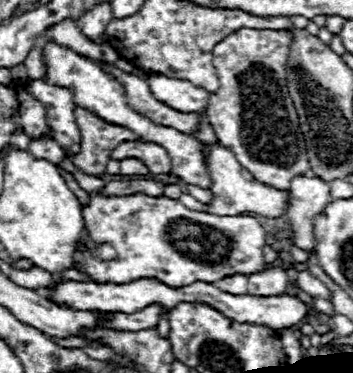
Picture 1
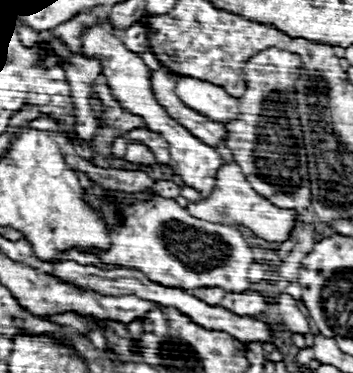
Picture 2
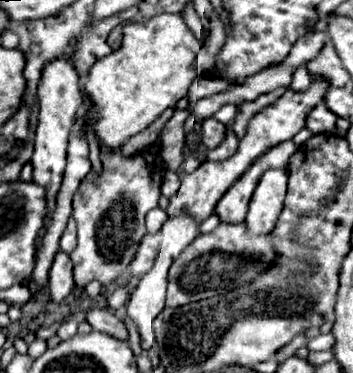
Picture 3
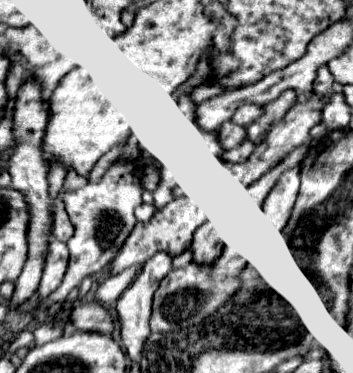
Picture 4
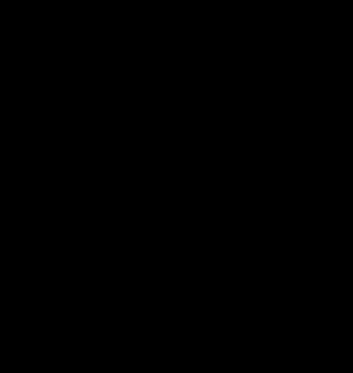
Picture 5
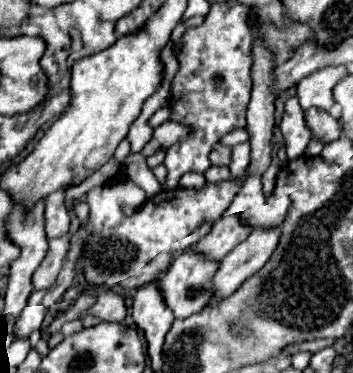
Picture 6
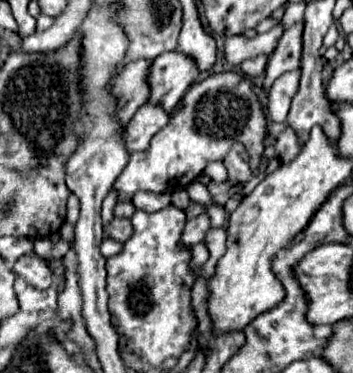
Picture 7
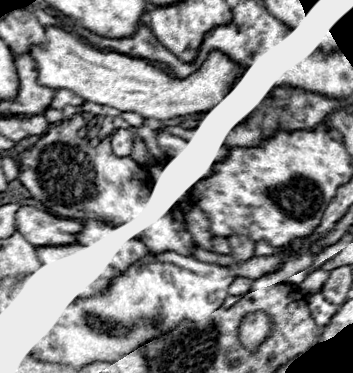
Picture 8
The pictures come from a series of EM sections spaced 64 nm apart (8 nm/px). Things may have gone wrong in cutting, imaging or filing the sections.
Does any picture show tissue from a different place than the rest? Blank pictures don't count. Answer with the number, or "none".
none

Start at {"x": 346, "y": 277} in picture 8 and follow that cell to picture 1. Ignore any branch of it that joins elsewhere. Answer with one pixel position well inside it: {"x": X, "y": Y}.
{"x": 93, "y": 21}

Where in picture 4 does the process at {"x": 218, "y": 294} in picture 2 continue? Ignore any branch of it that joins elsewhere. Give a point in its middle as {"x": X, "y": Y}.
{"x": 63, "y": 228}

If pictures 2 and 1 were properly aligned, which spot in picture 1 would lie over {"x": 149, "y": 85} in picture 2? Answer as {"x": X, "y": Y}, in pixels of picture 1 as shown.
{"x": 128, "y": 93}

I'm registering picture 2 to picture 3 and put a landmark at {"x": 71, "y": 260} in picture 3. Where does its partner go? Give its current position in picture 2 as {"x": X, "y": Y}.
{"x": 228, "y": 294}

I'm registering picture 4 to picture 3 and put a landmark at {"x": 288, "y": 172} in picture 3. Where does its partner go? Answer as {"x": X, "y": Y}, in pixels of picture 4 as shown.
{"x": 302, "y": 172}

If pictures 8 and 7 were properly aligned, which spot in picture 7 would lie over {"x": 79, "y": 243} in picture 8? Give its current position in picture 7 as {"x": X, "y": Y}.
{"x": 154, "y": 94}

